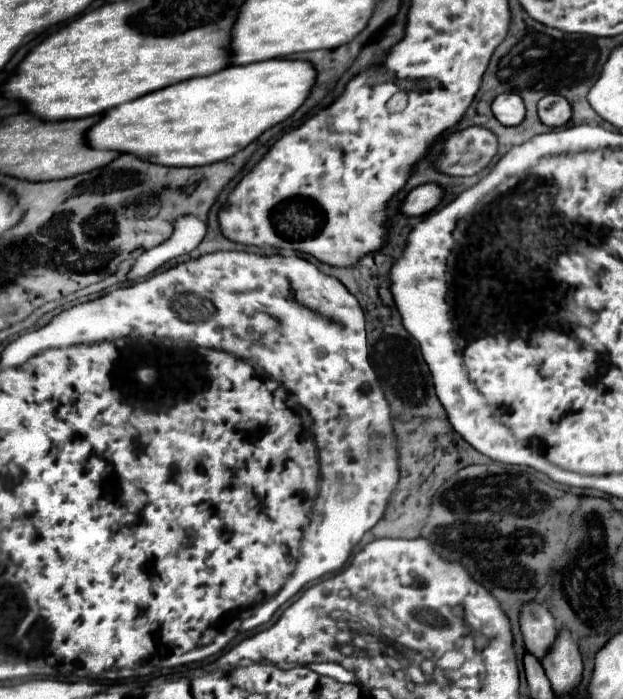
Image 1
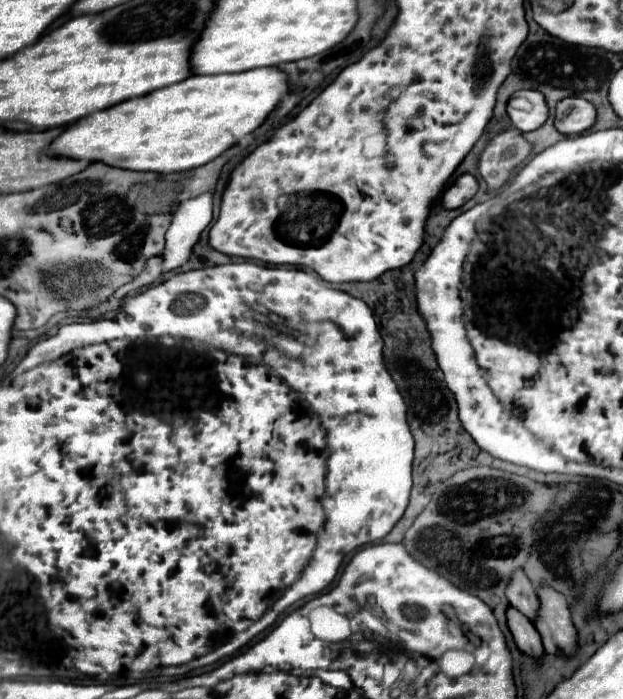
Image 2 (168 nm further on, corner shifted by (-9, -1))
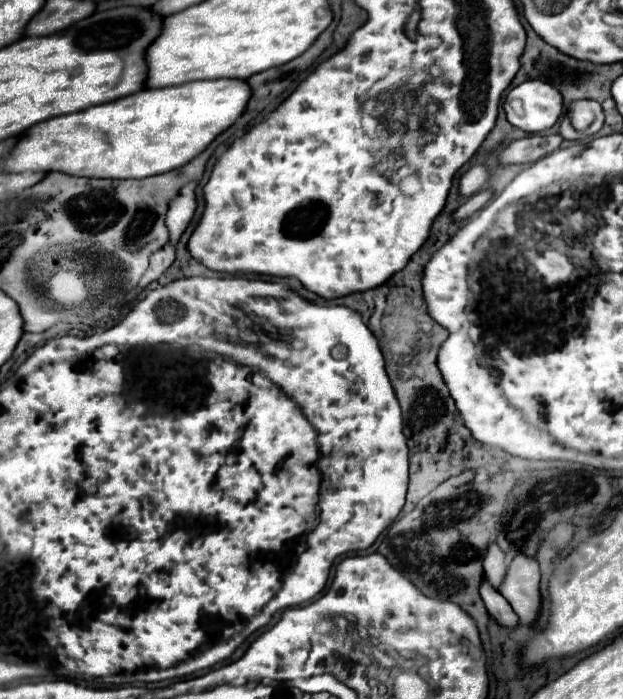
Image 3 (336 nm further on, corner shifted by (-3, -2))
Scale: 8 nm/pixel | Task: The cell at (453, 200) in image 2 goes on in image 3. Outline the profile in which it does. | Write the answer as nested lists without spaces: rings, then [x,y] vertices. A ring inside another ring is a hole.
[[[475,164],[471,166],[463,176],[461,176],[461,182],[459,182],[459,188],[461,188],[461,194],[463,196],[473,196],[475,192],[479,192],[489,180],[489,168],[485,164]]]

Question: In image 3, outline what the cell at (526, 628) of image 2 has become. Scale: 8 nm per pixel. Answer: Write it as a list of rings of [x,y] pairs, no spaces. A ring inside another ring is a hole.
[[[483,578],[481,586],[479,586],[479,594],[487,606],[487,612],[503,626],[515,626],[517,624],[517,614],[513,614],[513,608],[509,606],[509,602]]]

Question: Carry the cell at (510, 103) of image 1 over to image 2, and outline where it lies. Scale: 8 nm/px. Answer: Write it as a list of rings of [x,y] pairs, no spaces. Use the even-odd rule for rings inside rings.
[[[517,91],[507,103],[507,115],[521,133],[535,131],[547,119],[545,97],[539,91]]]

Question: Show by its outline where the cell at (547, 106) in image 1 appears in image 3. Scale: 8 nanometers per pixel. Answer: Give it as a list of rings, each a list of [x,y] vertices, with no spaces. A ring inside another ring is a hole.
[[[577,100],[567,106],[567,114],[561,120],[561,134],[567,140],[579,140],[593,136],[603,126],[603,108],[593,100]]]

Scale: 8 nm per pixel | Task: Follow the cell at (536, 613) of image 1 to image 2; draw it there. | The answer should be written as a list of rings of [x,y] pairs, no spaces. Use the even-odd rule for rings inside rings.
[[[517,573],[511,579],[511,585],[507,587],[507,599],[517,611],[521,611],[529,621],[535,623],[535,619],[539,617],[541,601],[539,601],[537,589],[531,585],[525,573]]]

